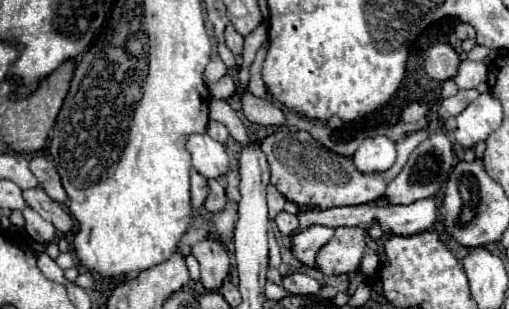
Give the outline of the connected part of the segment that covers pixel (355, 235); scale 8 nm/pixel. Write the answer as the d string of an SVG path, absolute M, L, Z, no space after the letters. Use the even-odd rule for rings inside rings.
M336 228L334 236L320 248L316 268L322 274L348 274L360 268L364 256L364 230L362 228Z

